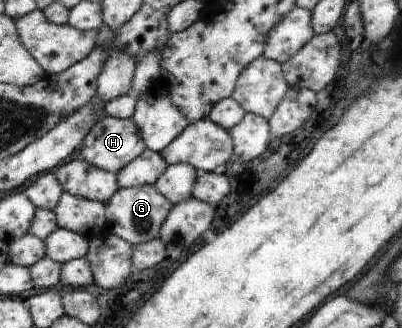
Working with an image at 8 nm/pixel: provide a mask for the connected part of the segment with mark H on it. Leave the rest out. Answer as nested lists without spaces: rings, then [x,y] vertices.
[[[105,115],[87,134],[82,143],[81,152],[84,159],[89,163],[119,175],[130,163],[133,163],[137,158],[141,158],[148,148],[145,136],[134,117],[118,118]]]

